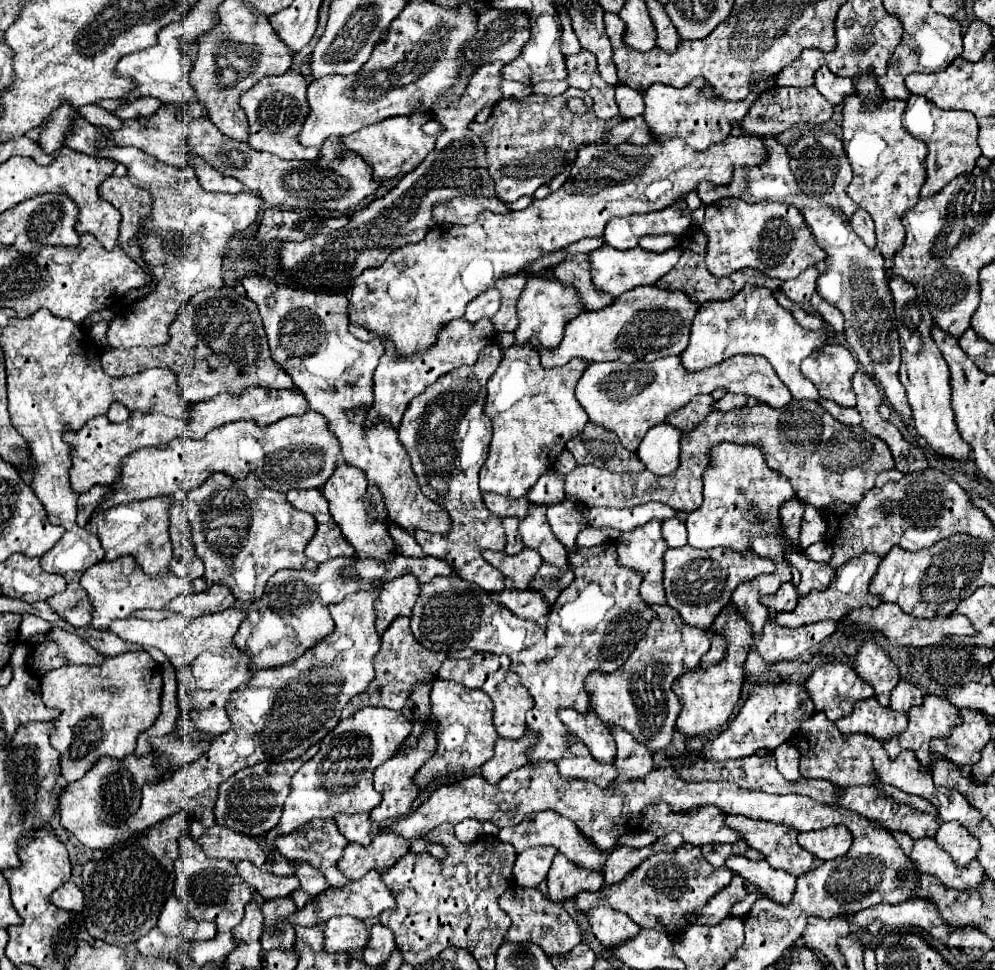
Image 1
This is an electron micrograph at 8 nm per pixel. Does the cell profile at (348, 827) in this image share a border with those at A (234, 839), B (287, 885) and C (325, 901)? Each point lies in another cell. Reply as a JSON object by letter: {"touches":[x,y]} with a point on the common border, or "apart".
{"A":"apart","B":"apart","C":"apart"}

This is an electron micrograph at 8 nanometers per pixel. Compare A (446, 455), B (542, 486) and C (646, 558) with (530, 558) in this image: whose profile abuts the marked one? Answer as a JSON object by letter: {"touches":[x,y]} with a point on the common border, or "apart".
{"A":{"touches":[490,563]},"B":"apart","C":"apart"}

